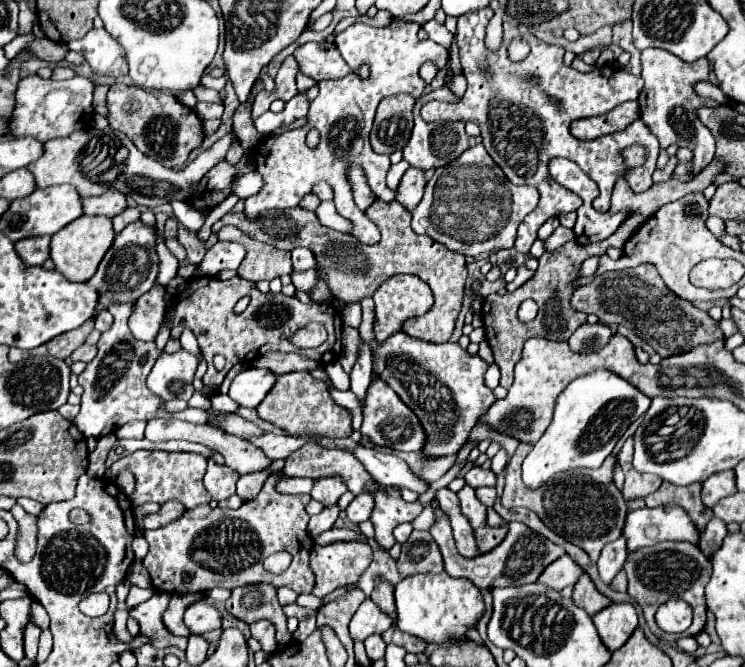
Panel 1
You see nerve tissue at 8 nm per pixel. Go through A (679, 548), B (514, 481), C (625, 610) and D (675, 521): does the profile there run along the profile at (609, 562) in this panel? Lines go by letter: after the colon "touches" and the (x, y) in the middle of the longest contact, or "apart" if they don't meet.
A: touches (625, 560)
B: touches (606, 545)
C: apart
D: touches (624, 544)

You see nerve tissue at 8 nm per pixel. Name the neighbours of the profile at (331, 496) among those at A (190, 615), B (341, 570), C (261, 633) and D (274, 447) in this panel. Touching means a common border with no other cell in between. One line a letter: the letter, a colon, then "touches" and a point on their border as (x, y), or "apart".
A: apart
B: apart
C: apart
D: apart

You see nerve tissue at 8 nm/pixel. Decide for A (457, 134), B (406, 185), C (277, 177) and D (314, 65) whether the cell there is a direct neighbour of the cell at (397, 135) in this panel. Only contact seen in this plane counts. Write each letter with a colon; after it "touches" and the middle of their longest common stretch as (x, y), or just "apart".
A: touches (412, 124)
B: apart
C: touches (374, 117)
D: apart

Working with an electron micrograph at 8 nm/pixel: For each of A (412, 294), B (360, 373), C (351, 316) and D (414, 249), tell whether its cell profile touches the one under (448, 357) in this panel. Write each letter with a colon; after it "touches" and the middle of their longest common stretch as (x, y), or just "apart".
A: touches (374, 321)
B: touches (371, 352)
C: touches (361, 316)
D: touches (422, 339)

